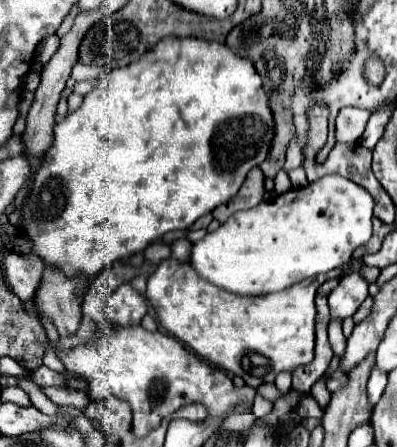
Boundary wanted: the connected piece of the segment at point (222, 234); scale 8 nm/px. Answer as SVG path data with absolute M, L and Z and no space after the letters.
M337 174L325 176L305 188L293 188L271 202L233 214L215 232L193 244L191 266L211 284L239 296L261 296L289 288L295 282L347 266L355 248L365 246L371 238L373 198L367 190Z

